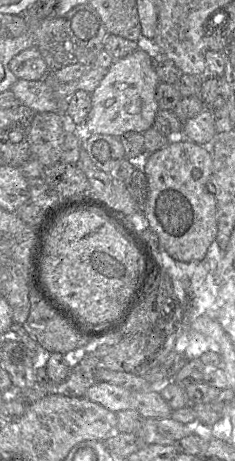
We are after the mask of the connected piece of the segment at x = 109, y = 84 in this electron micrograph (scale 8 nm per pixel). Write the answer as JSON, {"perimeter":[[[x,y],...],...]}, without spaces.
{"perimeter":[[[137,49],[130,55],[114,59],[107,74],[99,85],[91,93],[91,109],[82,129],[84,134],[103,134],[120,138],[128,132],[144,133],[154,123],[158,104],[156,101],[156,88],[160,80],[152,67],[150,55],[143,50]]]}

